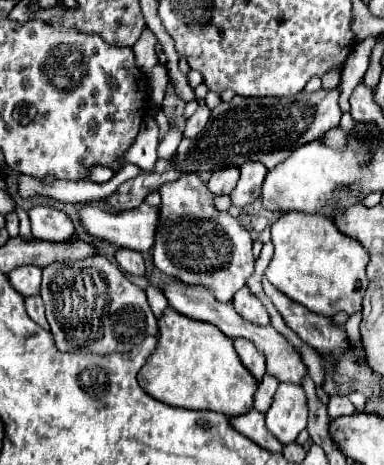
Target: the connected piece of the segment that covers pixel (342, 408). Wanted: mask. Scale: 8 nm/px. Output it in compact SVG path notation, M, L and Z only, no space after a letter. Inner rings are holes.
M331 399L329 405L327 405L327 409L329 409L329 417L331 417L331 419L355 411L355 407L351 405L349 399Z

